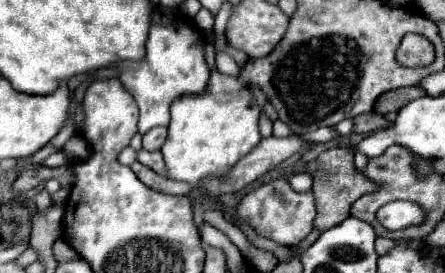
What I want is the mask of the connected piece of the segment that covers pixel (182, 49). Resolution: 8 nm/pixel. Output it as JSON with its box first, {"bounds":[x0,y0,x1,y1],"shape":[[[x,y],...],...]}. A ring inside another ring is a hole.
{"bounds":[118,17,208,133],"shape":[[[178,17],[178,23],[154,25],[150,27],[146,57],[136,63],[118,63],[120,81],[130,91],[140,109],[138,133],[148,133],[152,127],[168,125],[170,121],[170,103],[182,95],[202,93],[208,83],[208,65],[202,57],[202,35],[192,29],[192,23],[184,17]]]}

